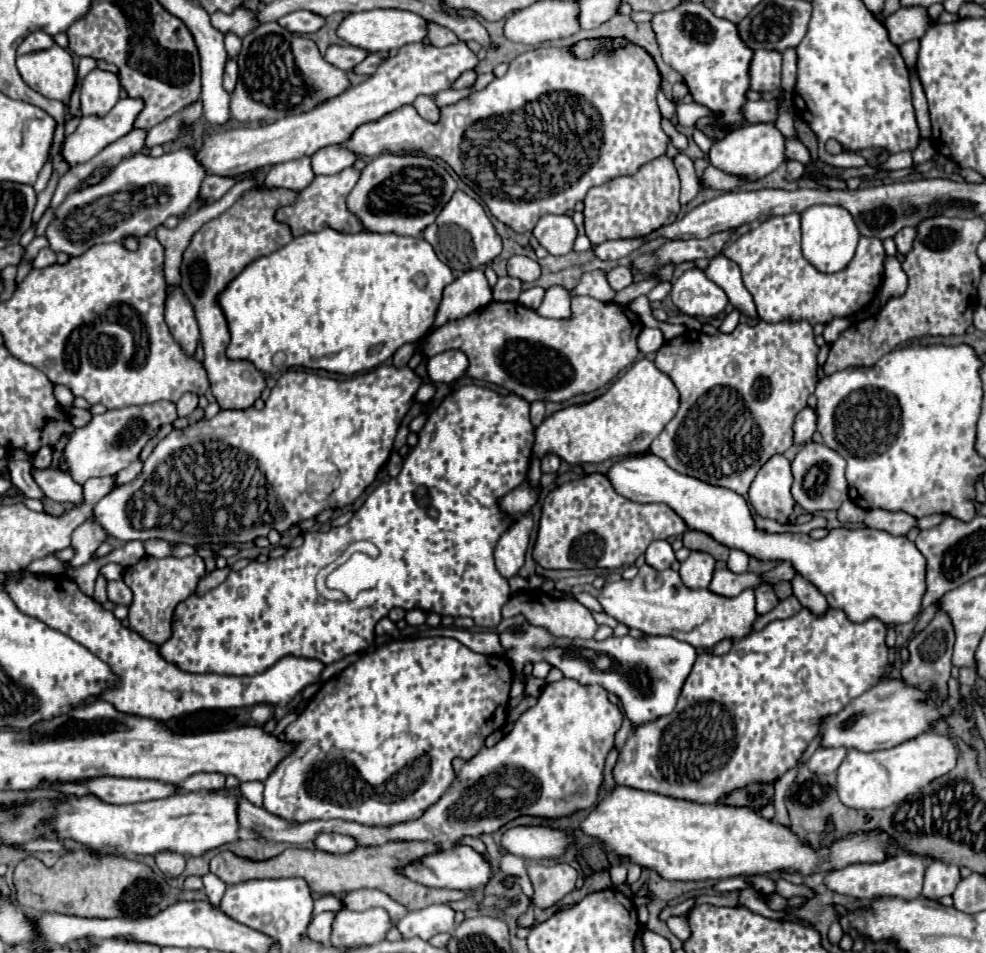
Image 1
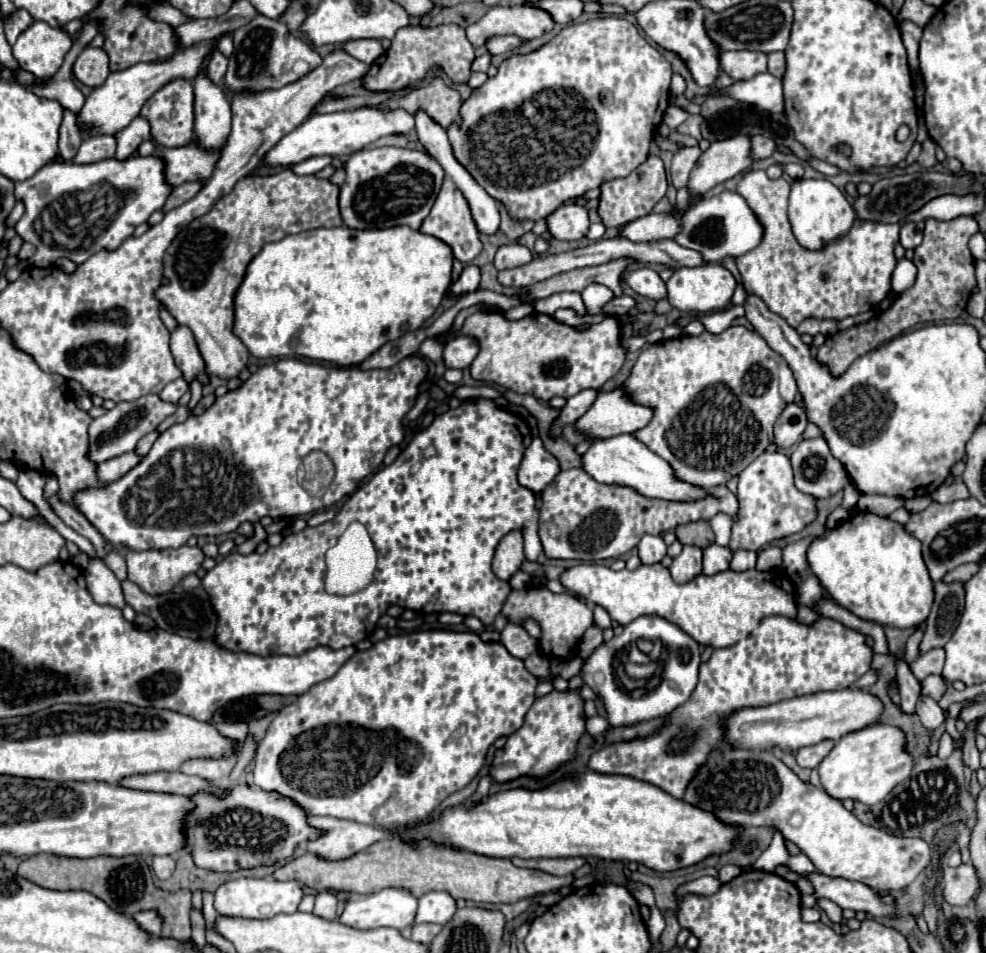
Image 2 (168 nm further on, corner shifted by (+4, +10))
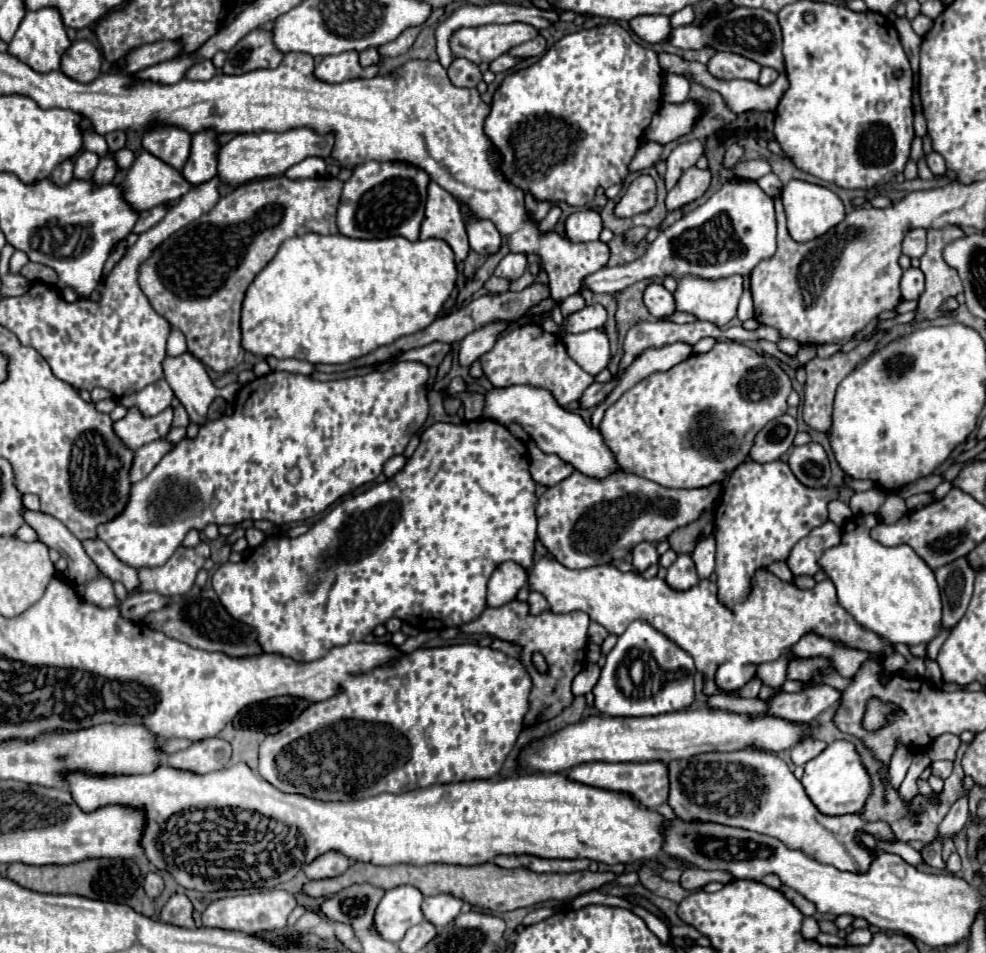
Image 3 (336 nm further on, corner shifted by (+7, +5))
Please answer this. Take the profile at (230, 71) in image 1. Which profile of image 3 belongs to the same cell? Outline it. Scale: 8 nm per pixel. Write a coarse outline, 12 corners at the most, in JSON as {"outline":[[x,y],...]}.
{"outline":[[209,59],[187,69],[187,79],[207,81],[215,73]]}

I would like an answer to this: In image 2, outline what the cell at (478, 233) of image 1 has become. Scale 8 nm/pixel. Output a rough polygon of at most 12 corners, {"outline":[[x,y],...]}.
{"outline":[[444,180],[422,222],[430,234],[470,262],[482,252],[468,200]]}

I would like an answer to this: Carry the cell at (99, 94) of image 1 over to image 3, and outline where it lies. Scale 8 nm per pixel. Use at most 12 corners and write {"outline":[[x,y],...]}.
{"outline":[[73,41],[61,71],[75,81],[101,73],[101,53],[89,41]]}

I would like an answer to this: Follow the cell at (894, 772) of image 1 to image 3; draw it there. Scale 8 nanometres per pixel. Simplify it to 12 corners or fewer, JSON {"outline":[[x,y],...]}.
{"outline":[[849,741],[805,763],[801,783],[829,817],[859,813],[869,773]]}

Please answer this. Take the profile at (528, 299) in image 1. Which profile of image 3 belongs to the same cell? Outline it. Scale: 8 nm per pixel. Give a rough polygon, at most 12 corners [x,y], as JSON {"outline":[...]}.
{"outline":[[579,293],[561,303],[561,315],[567,319],[571,313],[581,311],[585,301]]}

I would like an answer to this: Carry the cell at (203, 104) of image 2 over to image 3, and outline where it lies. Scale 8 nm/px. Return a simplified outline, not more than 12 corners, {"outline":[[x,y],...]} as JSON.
{"outline":[[195,133],[181,171],[191,187],[217,173],[217,133]]}

